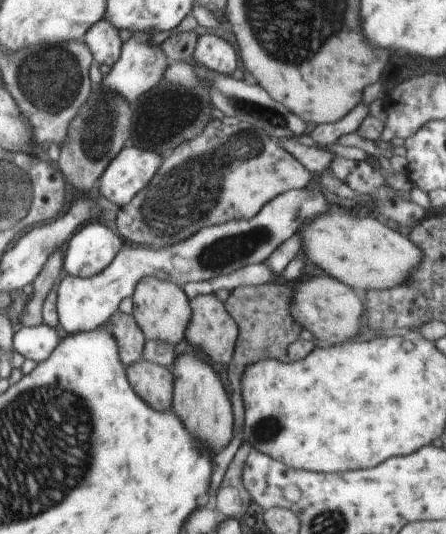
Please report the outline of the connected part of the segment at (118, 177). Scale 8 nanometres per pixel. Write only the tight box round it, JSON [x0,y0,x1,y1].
[99,142,162,207]

